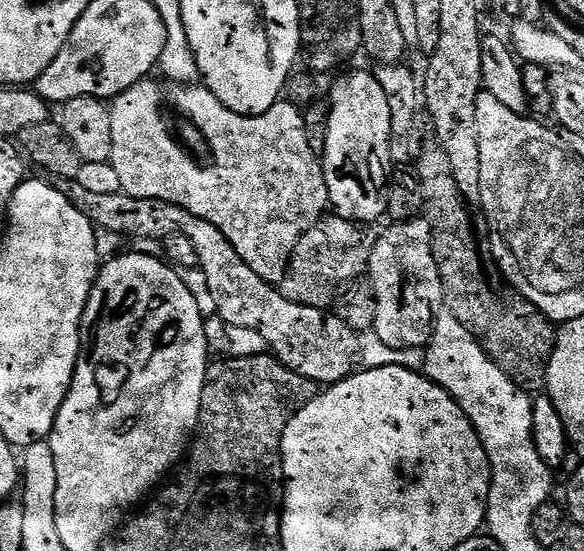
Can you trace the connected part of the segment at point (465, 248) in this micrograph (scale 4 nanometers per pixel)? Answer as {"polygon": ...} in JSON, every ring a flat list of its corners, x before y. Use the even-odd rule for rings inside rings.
{"polygon":[[418,117,417,121,413,123,412,130,407,135,409,146,413,150,417,150,417,162,415,161,415,172,419,176,419,180,423,184,423,200,425,201,425,209,423,211,423,217,429,226,433,230,433,255,435,256,435,264,439,268,439,280,441,281,441,297,444,305,446,306,448,313,455,316,455,320,459,320,459,324,463,324,463,328,467,328,467,332,471,332,471,336,476,342,479,343,487,352,487,356,493,363,499,367,510,380,517,386,521,387,526,392,541,392,545,390,545,377,547,376,547,368,549,367,549,361,551,360,551,352,555,348,555,340,557,339,557,330,554,323,550,322,547,316,543,316,543,312,539,312,539,308,530,306,524,298,517,296,514,297,514,302,504,302,499,295,493,291,493,286,489,283,489,278,485,275,485,266,481,263,481,250,477,247,477,234,473,231,473,222,469,219,469,210,471,210,470,203,465,201,465,197,459,192,459,184,455,184,455,172,451,172,451,160,447,160,447,152,443,152,443,148,439,144,437,139,437,133,433,127,433,123,429,121,428,117]]}

